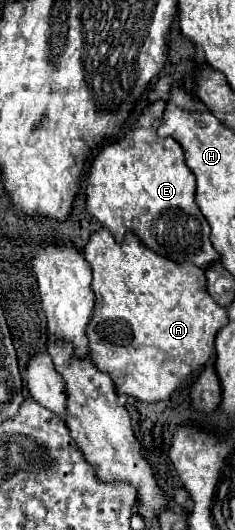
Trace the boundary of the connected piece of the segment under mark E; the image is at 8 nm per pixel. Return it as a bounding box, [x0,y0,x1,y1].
[86,101,218,269]

